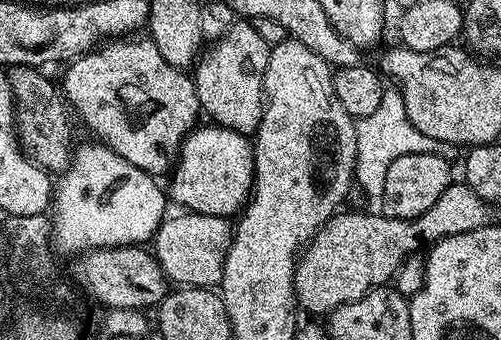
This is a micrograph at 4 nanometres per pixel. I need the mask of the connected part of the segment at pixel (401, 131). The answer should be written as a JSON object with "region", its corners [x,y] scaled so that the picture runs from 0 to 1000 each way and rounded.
{"region":[[[790,256],[768,259],[754,318],[735,341],[713,347],[709,368],[713,438],[713,491],[707,497],[709,541],[713,553],[719,550],[747,585],[760,582],[774,497],[800,459],[878,450],[882,465],[898,474],[912,450],[918,450],[912,429],[856,409],[854,397],[840,394],[830,374],[820,368],[814,332],[806,324],[804,279]]]}

